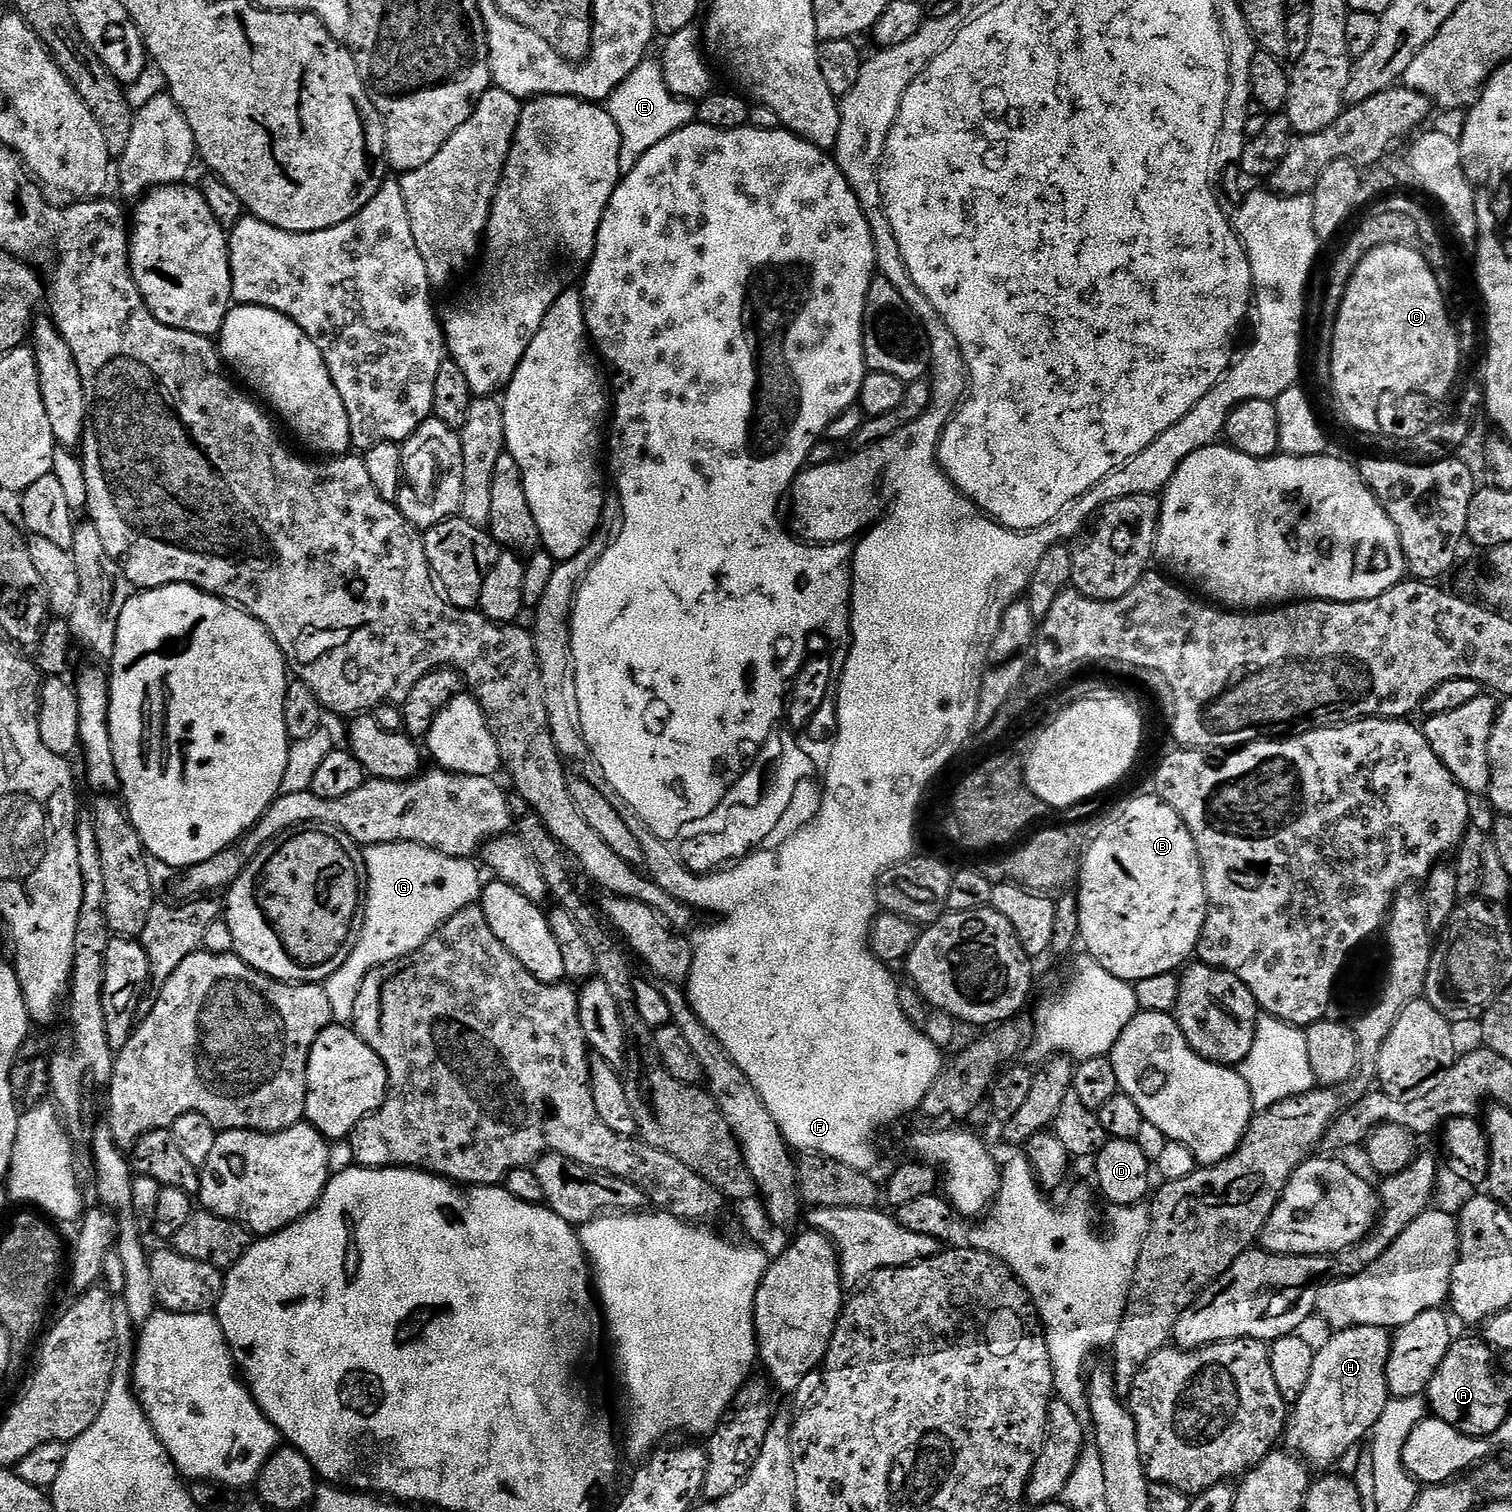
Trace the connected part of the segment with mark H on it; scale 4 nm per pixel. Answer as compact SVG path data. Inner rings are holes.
M1354 1325L1351 1328L1345 1328L1334 1332L1334 1336L1323 1346L1319 1345L1314 1358L1314 1363L1312 1370L1310 1370L1310 1379L1308 1379L1307 1386L1303 1390L1299 1398L1293 1403L1291 1412L1288 1415L1288 1419L1285 1423L1285 1441L1288 1442L1292 1439L1292 1432L1332 1432L1332 1454L1337 1459L1339 1456L1345 1452L1351 1444L1357 1444L1371 1433L1375 1424L1384 1413L1385 1408L1389 1404L1390 1397L1388 1394L1388 1387L1386 1386L1385 1378L1385 1366L1386 1362L1389 1360L1389 1346L1391 1344L1391 1333L1389 1329L1382 1327L1370 1327L1370 1326L1360 1326Z

